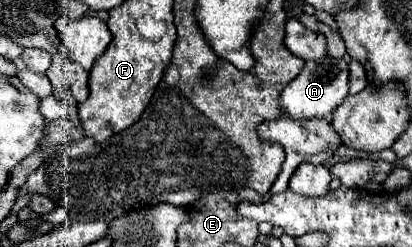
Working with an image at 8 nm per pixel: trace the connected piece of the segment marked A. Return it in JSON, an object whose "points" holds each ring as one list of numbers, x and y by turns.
{"points":[[323,57,317,61,307,61,305,69,299,77,295,77,279,95,281,107,285,113,293,119,311,119,311,117,323,117,331,119,331,113,337,105,343,103,343,99,349,93,349,65,345,59,333,59]]}

